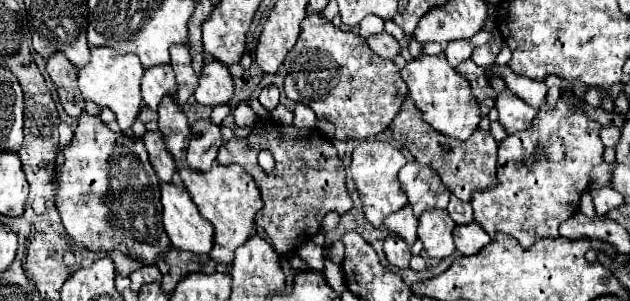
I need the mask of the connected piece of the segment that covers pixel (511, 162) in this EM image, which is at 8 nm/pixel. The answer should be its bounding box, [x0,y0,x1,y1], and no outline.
[471,97,605,249]

